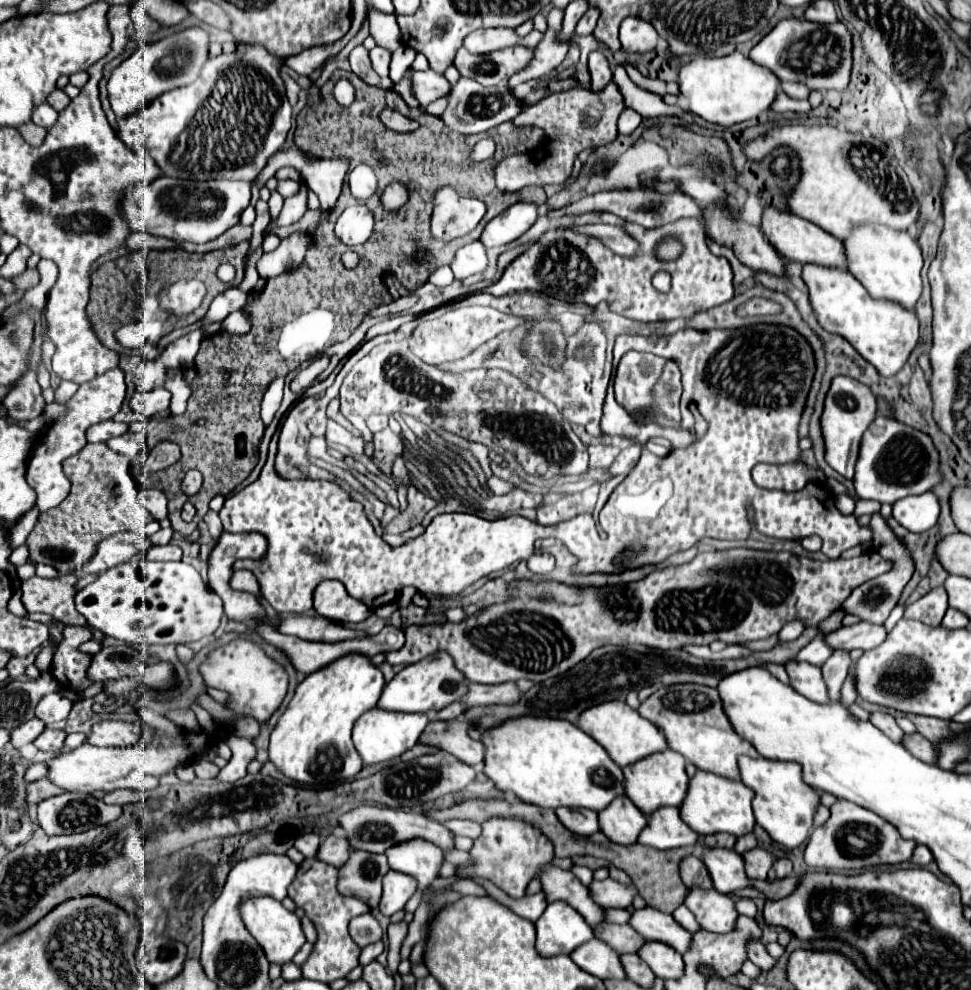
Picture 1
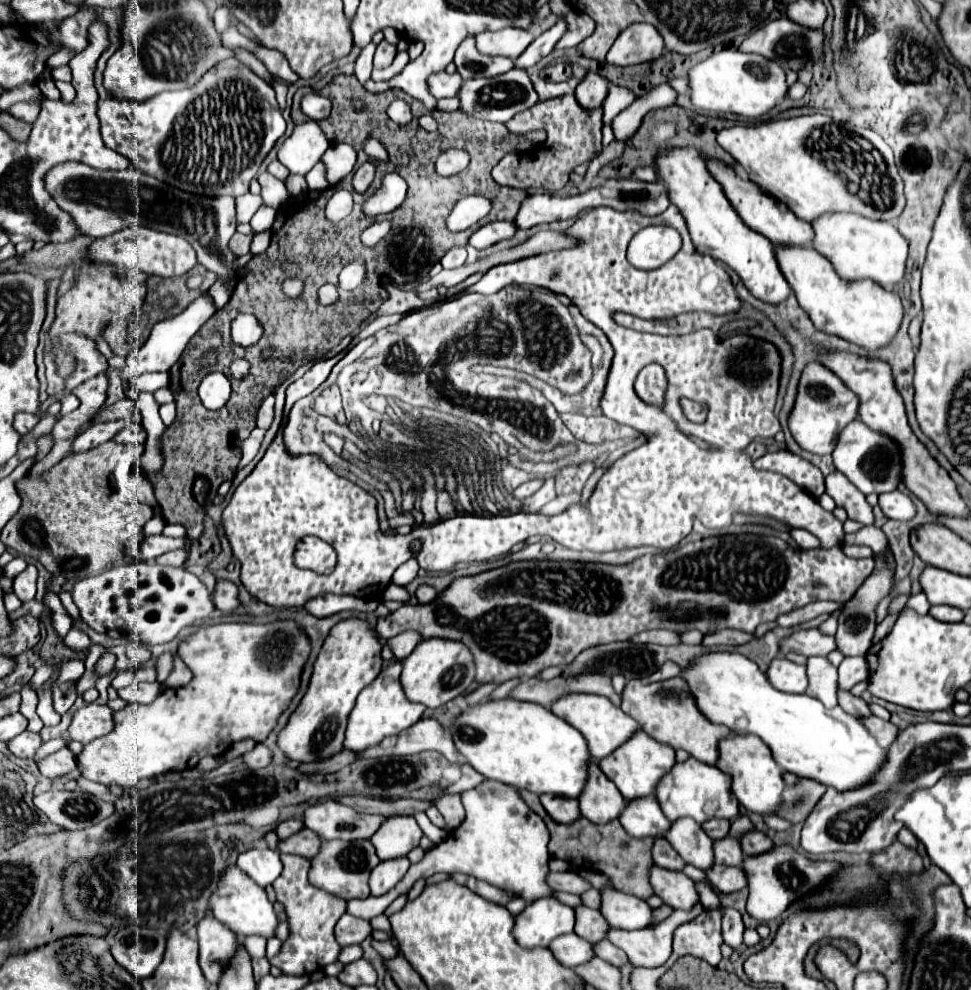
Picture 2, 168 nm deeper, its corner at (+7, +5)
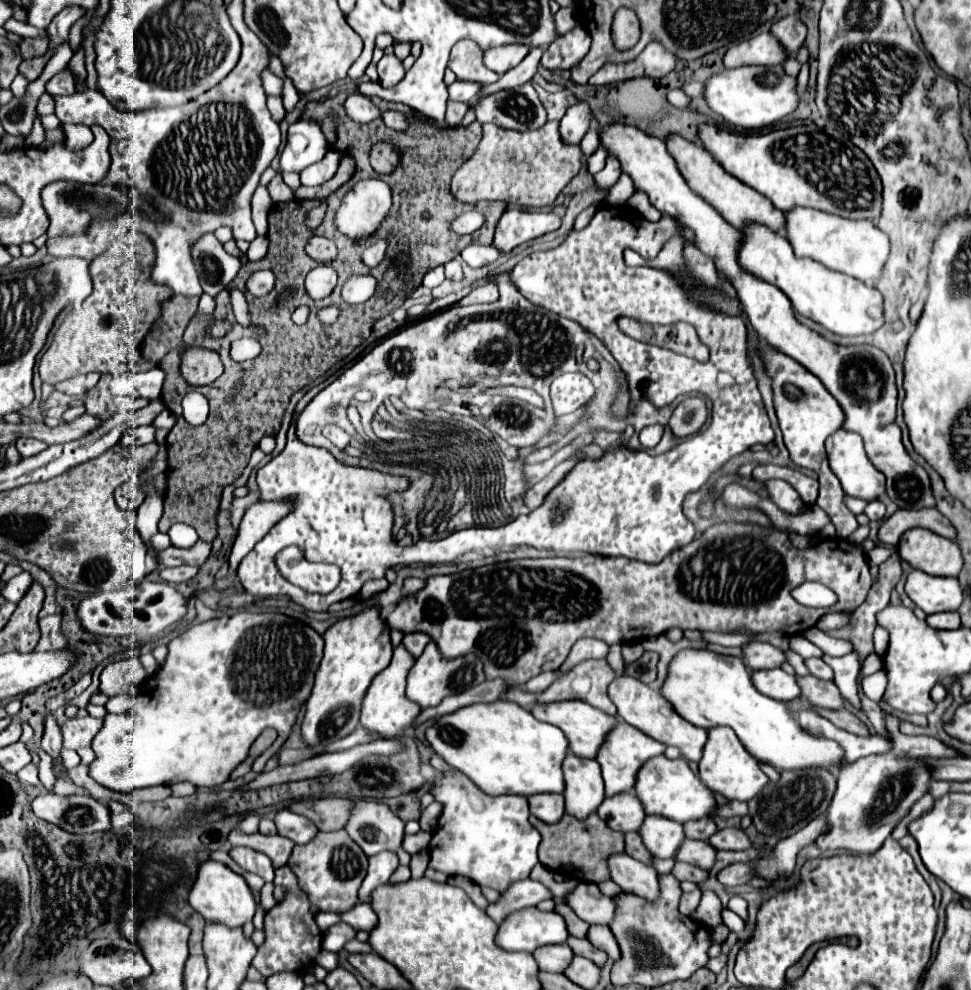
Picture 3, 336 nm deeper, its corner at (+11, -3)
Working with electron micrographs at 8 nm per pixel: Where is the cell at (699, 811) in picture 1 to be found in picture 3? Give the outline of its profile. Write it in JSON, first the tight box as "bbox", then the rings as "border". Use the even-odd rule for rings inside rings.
{"bbox":[636,756,718,822],"border":[[[656,756],[654,760],[648,760],[644,768],[640,768],[636,778],[636,796],[640,798],[646,814],[658,814],[676,822],[690,822],[712,816],[712,812],[718,808],[716,794],[700,780],[698,774],[694,774],[684,758],[668,760],[666,756]]]}

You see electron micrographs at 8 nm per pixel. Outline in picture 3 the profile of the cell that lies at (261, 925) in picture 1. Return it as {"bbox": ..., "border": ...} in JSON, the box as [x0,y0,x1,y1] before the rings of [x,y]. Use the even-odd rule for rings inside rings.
{"bbox":[190,860,256,928],"border":[[[208,860],[200,866],[198,880],[190,894],[190,904],[198,914],[204,916],[206,922],[224,924],[230,928],[242,928],[246,922],[252,922],[256,914],[256,900],[244,876],[232,872],[226,864],[216,862],[216,860]]]}

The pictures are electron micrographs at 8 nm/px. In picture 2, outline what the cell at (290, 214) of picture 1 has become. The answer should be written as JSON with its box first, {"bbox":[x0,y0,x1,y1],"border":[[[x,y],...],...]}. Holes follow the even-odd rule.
{"bbox":[278,120,328,176],"border":[[[308,120],[294,126],[294,132],[284,140],[282,148],[278,150],[278,160],[292,174],[306,176],[328,150],[328,146],[328,138],[320,130],[320,126],[314,120]]]}

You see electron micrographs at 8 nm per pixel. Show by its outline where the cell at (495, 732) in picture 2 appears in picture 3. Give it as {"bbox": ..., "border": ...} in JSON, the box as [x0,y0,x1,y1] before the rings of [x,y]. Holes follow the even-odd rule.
{"bbox":[426,700,568,794],"border":[[[496,700],[492,704],[474,704],[464,706],[452,714],[446,714],[436,720],[434,726],[426,730],[426,738],[430,746],[442,756],[450,766],[464,772],[482,792],[486,794],[562,794],[564,792],[564,772],[562,762],[568,754],[568,740],[560,728],[540,722],[532,716],[532,712],[522,706],[506,700]]]}

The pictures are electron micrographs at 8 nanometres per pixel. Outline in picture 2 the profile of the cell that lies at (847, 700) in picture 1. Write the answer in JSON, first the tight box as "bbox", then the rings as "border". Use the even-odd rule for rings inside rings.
{"bbox":[838,656,868,690],"border":[[[864,656],[844,658],[844,662],[838,666],[838,686],[842,690],[850,690],[854,684],[866,678],[868,678],[868,664]]]}

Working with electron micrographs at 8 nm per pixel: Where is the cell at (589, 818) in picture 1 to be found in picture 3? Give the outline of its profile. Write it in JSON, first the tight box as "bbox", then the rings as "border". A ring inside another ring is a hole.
{"bbox":[530,794,564,824],"border":[[[540,794],[540,796],[530,796],[530,812],[536,814],[540,820],[546,824],[556,824],[560,816],[564,816],[564,796],[562,794]]]}

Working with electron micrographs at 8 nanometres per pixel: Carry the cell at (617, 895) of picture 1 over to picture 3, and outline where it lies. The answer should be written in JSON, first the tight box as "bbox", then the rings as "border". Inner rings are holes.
{"bbox":[486,880,554,922],"border":[[[520,880],[516,884],[512,884],[504,894],[502,898],[496,902],[496,904],[490,904],[486,914],[494,920],[494,922],[502,922],[510,912],[514,910],[520,910],[520,908],[526,908],[526,906],[536,906],[538,902],[542,900],[548,900],[548,898],[554,898],[554,894],[540,882],[534,882],[534,880]]]}

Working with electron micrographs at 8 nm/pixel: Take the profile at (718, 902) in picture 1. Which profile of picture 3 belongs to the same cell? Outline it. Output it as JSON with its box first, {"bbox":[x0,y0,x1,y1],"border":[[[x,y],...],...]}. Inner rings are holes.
{"bbox":[610,854,660,900],"border":[[[616,854],[610,858],[610,874],[624,892],[636,894],[644,900],[656,900],[660,896],[658,872],[628,854]]]}

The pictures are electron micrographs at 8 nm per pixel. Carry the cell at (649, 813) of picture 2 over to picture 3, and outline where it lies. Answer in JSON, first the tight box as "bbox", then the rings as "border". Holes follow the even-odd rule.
{"bbox":[596,792,646,832],"border":[[[634,792],[606,798],[596,812],[616,832],[638,832],[646,814]]]}

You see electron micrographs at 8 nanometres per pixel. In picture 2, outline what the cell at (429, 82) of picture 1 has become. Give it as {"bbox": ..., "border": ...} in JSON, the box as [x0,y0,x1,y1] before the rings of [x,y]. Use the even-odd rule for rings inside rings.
{"bbox":[428,72,462,98],"border":[[[438,72],[438,74],[430,76],[428,84],[430,84],[430,92],[432,92],[436,98],[458,96],[458,92],[460,92],[460,88],[462,88],[462,76],[460,76],[460,74]]]}

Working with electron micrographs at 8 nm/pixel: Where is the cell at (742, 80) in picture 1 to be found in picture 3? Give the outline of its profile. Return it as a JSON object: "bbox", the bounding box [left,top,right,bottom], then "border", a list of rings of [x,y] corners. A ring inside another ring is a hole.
{"bbox":[704,66,796,130],"border":[[[740,66],[722,70],[704,82],[704,100],[712,112],[720,114],[730,124],[758,130],[784,118],[796,108],[796,78],[788,76],[782,66]]]}

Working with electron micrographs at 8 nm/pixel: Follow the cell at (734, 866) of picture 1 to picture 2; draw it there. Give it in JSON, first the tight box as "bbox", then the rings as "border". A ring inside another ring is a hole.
{"bbox":[664,818,714,870],"border":[[[692,818],[674,820],[672,828],[668,828],[664,838],[670,842],[670,846],[680,854],[680,858],[686,864],[692,864],[700,870],[714,864],[712,840]]]}

